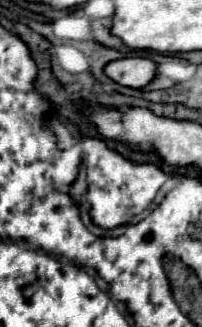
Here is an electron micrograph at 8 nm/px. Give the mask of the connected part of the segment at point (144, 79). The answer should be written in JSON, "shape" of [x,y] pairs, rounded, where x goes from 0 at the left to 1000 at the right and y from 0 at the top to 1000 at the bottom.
{"shape":[[[619,174],[619,180],[550,187],[520,205],[520,223],[589,260],[708,272],[728,254],[767,242],[777,199],[728,174]]]}

